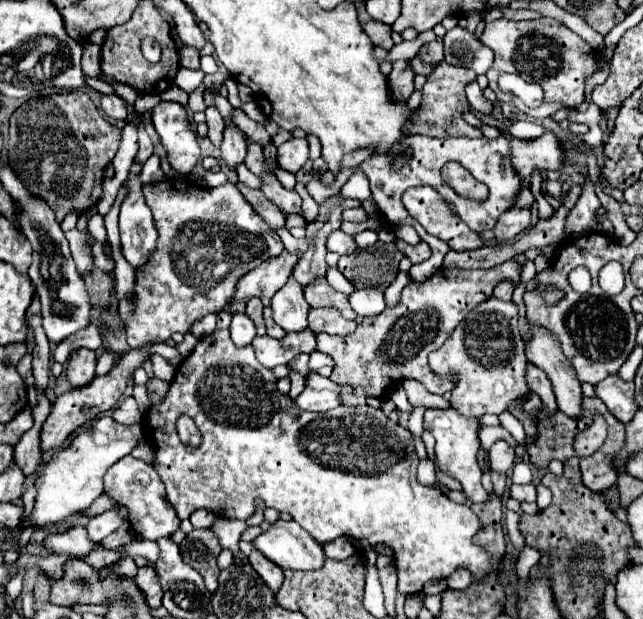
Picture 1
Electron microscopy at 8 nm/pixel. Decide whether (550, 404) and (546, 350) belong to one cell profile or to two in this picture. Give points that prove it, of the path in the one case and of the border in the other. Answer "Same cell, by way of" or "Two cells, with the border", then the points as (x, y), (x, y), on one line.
Two cells, with the border (528, 363), (539, 366), (546, 373), (548, 380), (551, 382), (559, 409)

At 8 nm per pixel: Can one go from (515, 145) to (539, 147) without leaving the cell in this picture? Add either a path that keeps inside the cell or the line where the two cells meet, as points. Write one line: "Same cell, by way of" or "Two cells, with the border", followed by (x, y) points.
Same cell, by way of (527, 150)

